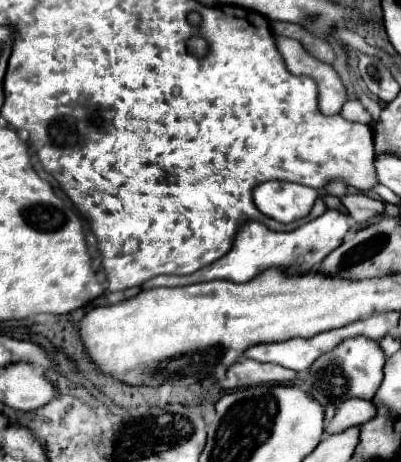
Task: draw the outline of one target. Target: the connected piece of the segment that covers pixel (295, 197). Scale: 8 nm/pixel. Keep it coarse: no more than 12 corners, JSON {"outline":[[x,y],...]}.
{"outline":[[331,180],[323,188],[263,182],[257,208],[277,222],[309,214],[319,196],[345,196],[349,186]]}

